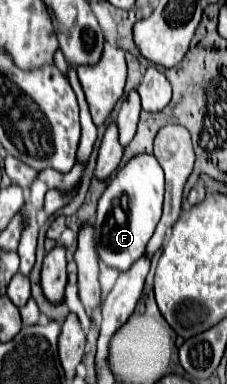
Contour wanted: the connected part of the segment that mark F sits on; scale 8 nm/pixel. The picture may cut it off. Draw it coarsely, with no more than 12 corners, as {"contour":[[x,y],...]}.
{"contour":[[154,155],[132,157],[98,201],[98,257],[130,269],[164,201]]}

